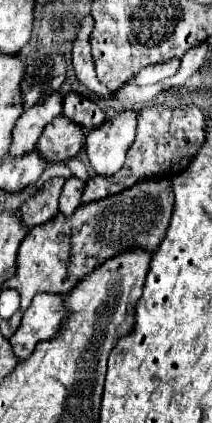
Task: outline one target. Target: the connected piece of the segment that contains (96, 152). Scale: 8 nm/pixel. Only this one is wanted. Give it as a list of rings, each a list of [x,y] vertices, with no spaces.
[[[130,107],[122,109],[110,121],[104,121],[100,127],[92,129],[86,135],[86,153],[88,153],[90,165],[92,165],[96,175],[110,177],[110,175],[114,175],[124,165],[126,151],[130,149],[130,145],[134,141],[134,135],[136,135],[136,117],[138,117],[138,113],[134,109],[130,109]]]

